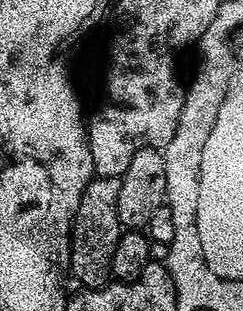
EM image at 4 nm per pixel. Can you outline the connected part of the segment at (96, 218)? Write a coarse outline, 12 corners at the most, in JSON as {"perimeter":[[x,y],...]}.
{"perimeter":[[119,176],[80,195],[66,260],[85,289],[112,276]]}

